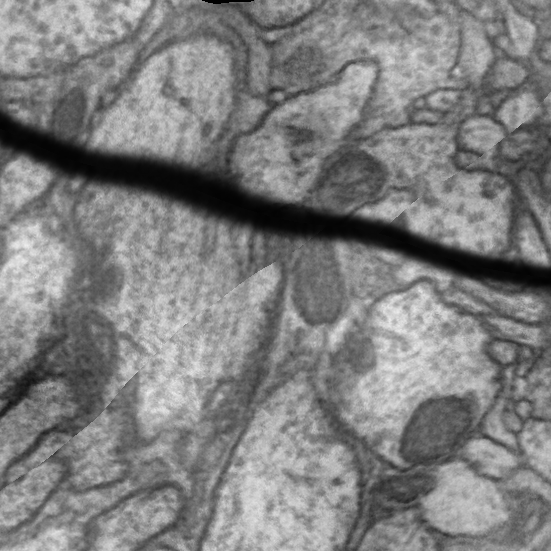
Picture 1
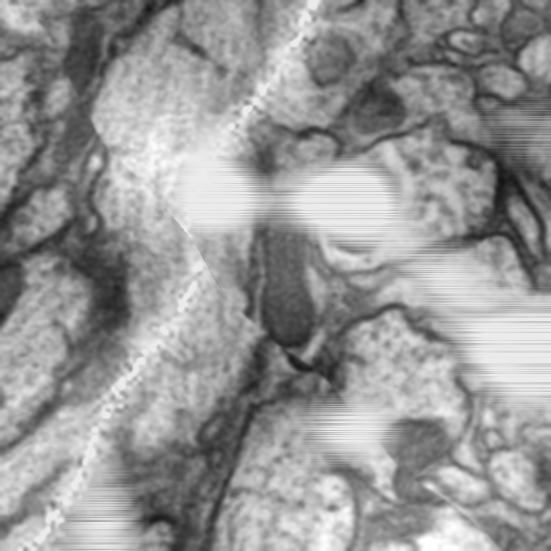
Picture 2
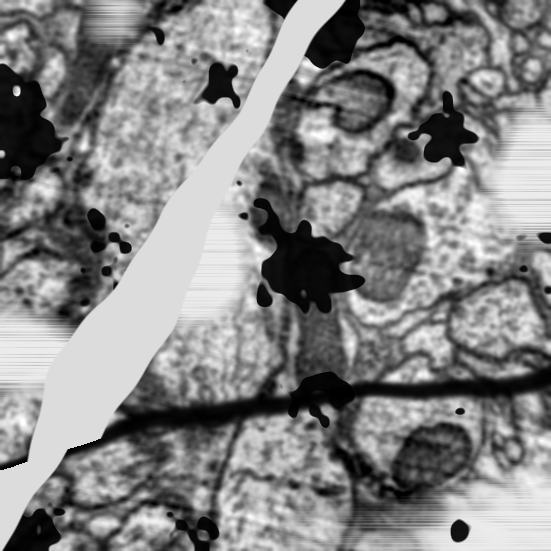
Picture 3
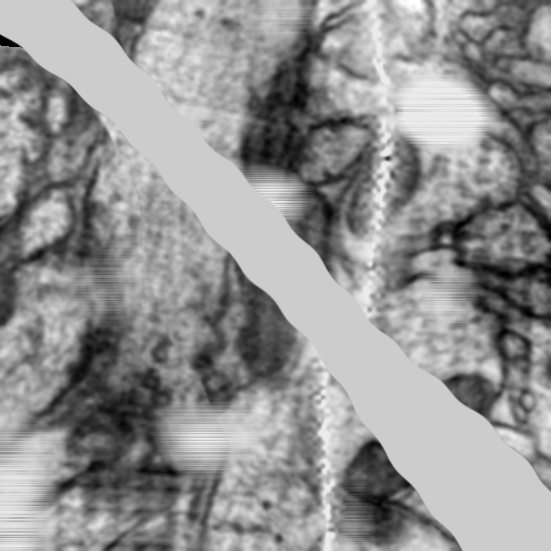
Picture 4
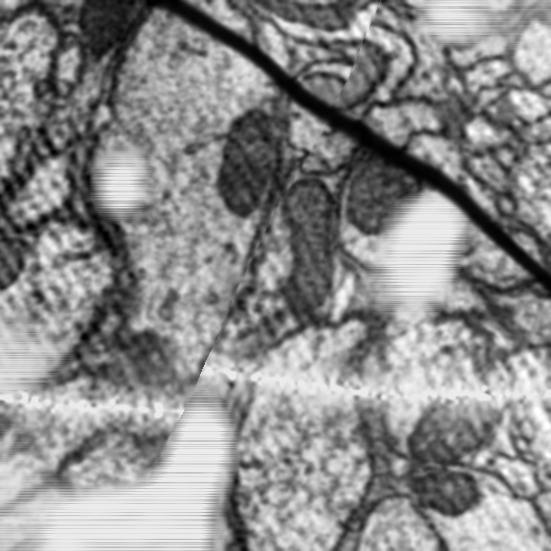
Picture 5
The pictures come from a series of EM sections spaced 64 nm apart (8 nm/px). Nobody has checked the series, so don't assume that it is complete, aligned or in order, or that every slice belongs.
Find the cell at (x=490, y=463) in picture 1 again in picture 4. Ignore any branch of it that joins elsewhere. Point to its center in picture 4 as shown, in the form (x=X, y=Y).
(x=521, y=446)

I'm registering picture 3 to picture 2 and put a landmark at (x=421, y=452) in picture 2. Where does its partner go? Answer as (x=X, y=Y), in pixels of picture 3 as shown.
(x=440, y=464)

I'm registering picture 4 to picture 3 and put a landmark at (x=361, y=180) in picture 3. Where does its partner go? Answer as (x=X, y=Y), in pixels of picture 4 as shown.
(x=365, y=123)

